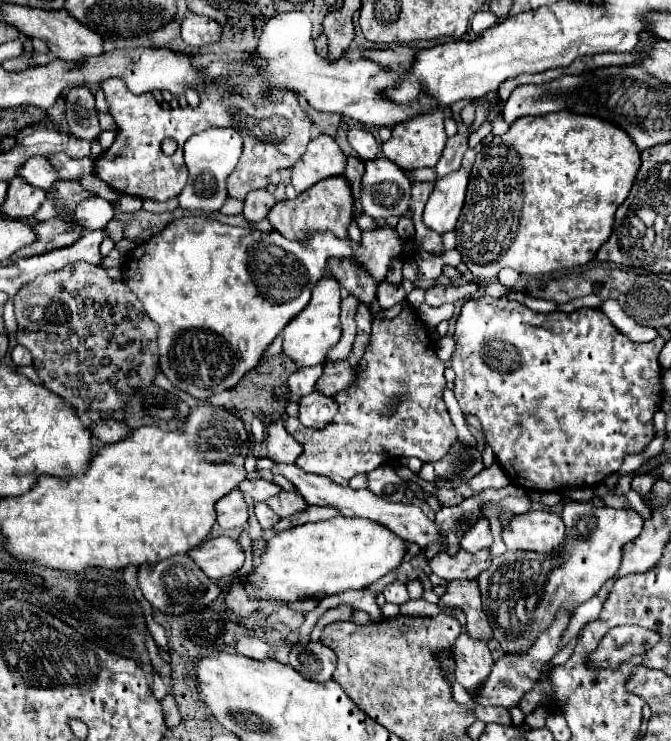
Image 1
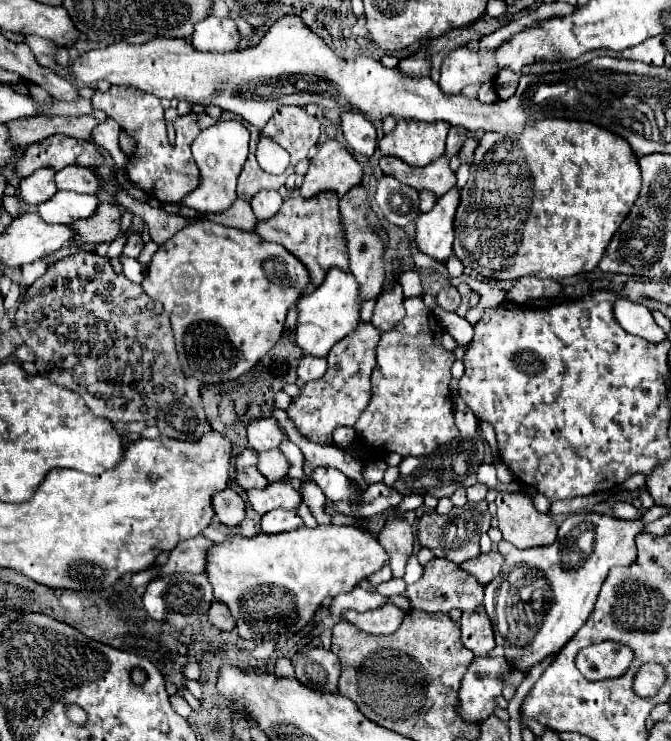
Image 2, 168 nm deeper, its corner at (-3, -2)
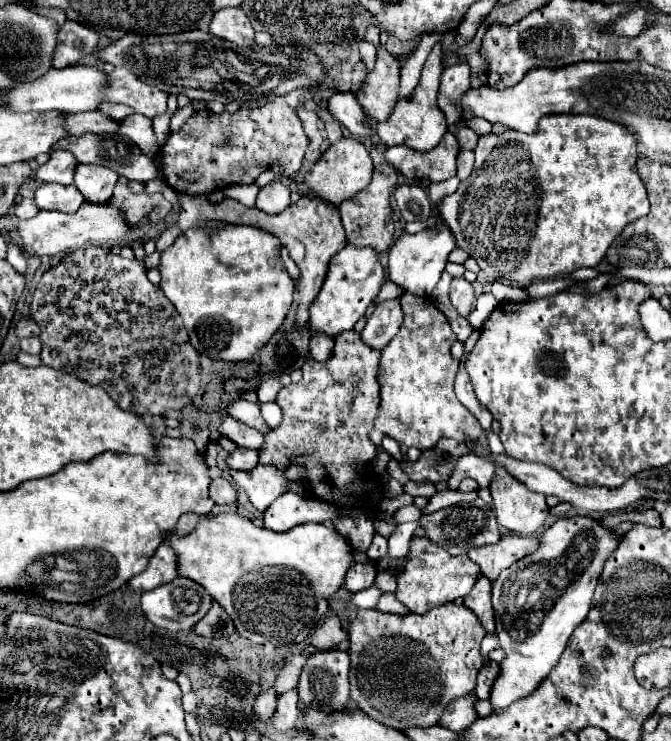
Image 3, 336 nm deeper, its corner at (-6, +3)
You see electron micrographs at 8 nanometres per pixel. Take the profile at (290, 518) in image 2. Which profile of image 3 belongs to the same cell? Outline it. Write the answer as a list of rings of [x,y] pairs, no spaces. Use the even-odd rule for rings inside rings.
[[[300,491],[300,493],[284,493],[276,497],[270,507],[264,511],[264,527],[276,533],[284,533],[296,525],[308,521],[330,521],[336,517],[336,507],[316,499],[316,495]]]

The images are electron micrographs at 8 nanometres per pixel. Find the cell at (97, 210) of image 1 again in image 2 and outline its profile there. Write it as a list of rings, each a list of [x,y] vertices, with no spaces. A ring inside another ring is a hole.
[[[57,192],[51,200],[37,206],[39,216],[47,224],[71,224],[81,218],[93,216],[99,206],[97,196],[79,192]]]

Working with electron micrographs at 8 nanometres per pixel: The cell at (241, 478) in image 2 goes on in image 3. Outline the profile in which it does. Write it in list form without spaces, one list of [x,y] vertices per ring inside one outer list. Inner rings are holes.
[[[236,447],[228,457],[226,463],[230,469],[238,469],[238,471],[250,471],[252,467],[258,465],[258,453],[256,451],[248,451],[248,447]]]

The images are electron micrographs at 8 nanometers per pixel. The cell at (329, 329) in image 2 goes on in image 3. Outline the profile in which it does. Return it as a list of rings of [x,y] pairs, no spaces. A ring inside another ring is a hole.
[[[348,243],[330,259],[324,285],[310,307],[310,327],[330,337],[352,329],[354,323],[364,317],[368,305],[374,301],[384,281],[384,267],[378,259],[378,253],[372,247],[356,247]]]

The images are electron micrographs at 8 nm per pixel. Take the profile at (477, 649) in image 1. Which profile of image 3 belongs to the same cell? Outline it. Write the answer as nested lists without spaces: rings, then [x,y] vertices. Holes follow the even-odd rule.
[[[480,575],[476,587],[472,587],[472,591],[464,597],[464,605],[470,607],[480,617],[488,633],[494,633],[494,611],[490,603],[490,591],[492,591],[492,583],[484,575]]]

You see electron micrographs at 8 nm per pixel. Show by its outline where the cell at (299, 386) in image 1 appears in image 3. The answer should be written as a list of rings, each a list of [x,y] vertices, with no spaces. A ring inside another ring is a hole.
[[[312,333],[310,351],[312,351],[312,359],[324,363],[324,361],[330,359],[330,355],[334,351],[334,339],[328,339],[328,335],[316,335],[316,333]]]

